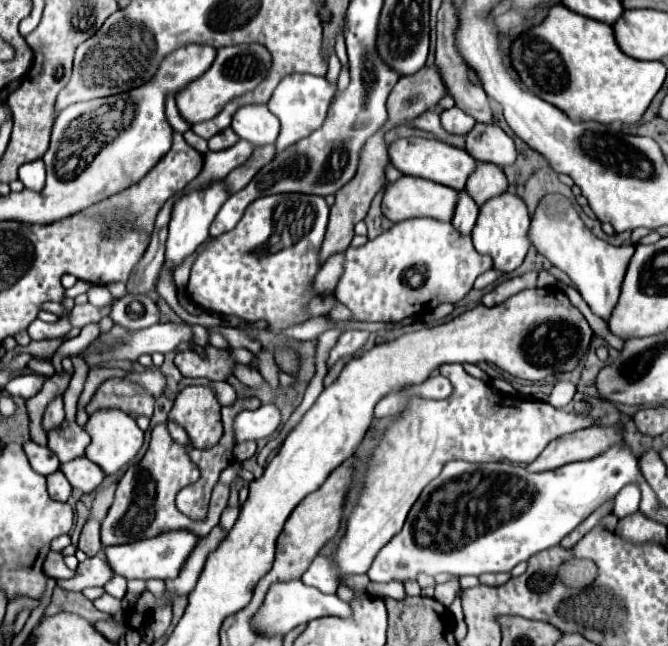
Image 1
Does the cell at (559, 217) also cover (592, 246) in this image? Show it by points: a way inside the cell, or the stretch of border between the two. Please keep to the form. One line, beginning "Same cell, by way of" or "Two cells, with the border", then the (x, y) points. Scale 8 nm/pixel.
Same cell, by way of (571, 238)

